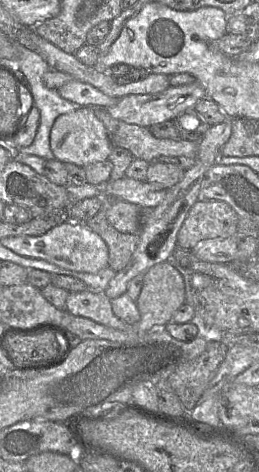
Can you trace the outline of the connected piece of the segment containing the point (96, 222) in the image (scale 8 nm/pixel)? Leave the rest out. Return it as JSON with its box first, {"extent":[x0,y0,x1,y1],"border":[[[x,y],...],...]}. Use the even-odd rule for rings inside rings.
{"extent":[85,195,138,273],"border":[[[103,195],[102,208],[85,224],[106,242],[109,251],[108,267],[117,273],[130,262],[138,244],[138,234],[121,233],[109,224],[106,212],[113,200]]]}

